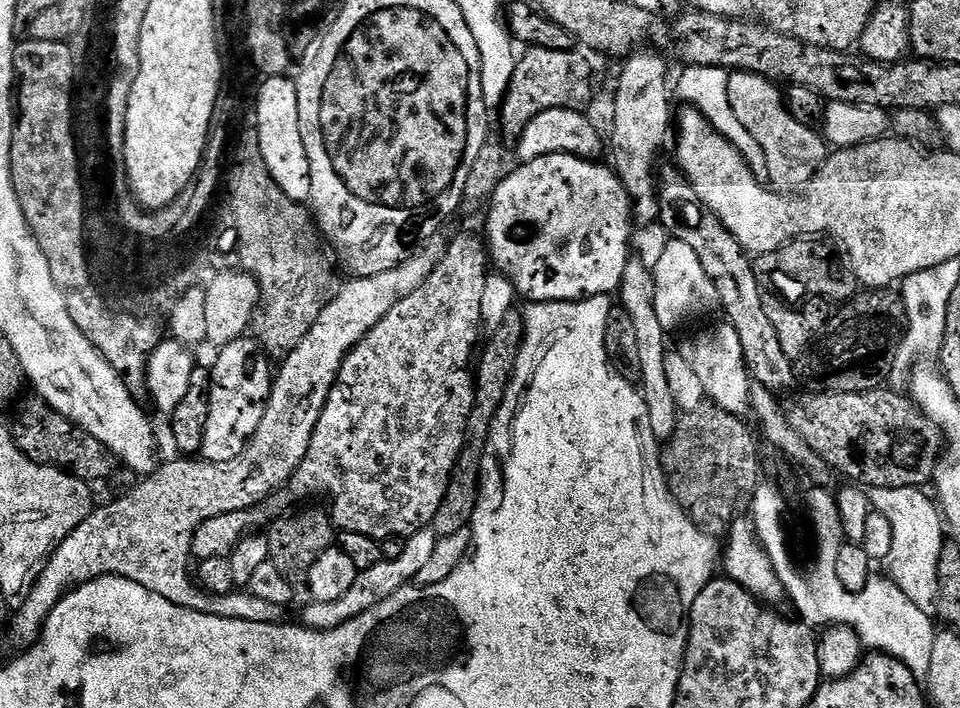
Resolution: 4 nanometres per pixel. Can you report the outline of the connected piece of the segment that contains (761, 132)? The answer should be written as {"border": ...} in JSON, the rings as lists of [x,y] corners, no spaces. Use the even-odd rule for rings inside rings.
{"border":[[[732,72],[728,77],[730,106],[738,122],[750,130],[750,138],[758,142],[766,158],[766,176],[772,179],[771,187],[792,194],[803,189],[815,176],[816,169],[824,163],[830,148],[815,127],[798,122],[789,114],[785,97],[776,88],[779,87],[773,81],[753,72]]]}

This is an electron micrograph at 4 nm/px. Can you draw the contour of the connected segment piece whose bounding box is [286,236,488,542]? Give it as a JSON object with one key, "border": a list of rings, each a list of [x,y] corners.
{"border":[[[460,236],[456,241],[449,243],[446,248],[446,255],[444,257],[444,261],[438,265],[438,267],[434,270],[434,274],[430,274],[430,278],[426,283],[422,285],[418,290],[414,290],[414,294],[410,294],[406,298],[402,298],[402,302],[398,302],[396,306],[357,345],[355,345],[351,352],[344,359],[344,364],[340,368],[340,373],[336,378],[336,382],[332,387],[332,391],[329,394],[328,404],[325,406],[324,411],[319,413],[318,416],[318,427],[312,436],[312,443],[308,445],[308,451],[306,455],[303,457],[304,460],[300,465],[295,465],[294,471],[292,473],[291,479],[288,481],[286,485],[286,492],[289,492],[292,496],[297,496],[298,499],[304,500],[307,496],[312,496],[316,492],[316,487],[320,487],[322,491],[325,492],[326,495],[332,499],[332,510],[330,509],[330,517],[337,529],[340,532],[353,532],[354,534],[362,534],[370,537],[372,540],[376,540],[379,542],[383,542],[385,540],[389,540],[392,537],[407,537],[409,534],[417,531],[421,527],[422,521],[420,521],[420,516],[429,515],[429,513],[434,513],[439,510],[439,506],[441,502],[444,500],[444,496],[447,494],[447,490],[450,485],[450,481],[453,479],[454,469],[458,464],[458,457],[461,453],[462,444],[461,441],[456,441],[456,436],[452,433],[452,428],[460,427],[460,430],[467,429],[468,426],[468,416],[471,414],[471,410],[476,398],[476,387],[477,381],[474,379],[474,372],[471,368],[468,369],[473,363],[474,358],[468,355],[468,344],[476,348],[476,345],[472,343],[472,324],[480,324],[476,320],[476,308],[482,310],[482,298],[486,294],[486,289],[484,288],[488,284],[488,280],[484,277],[484,252],[486,256],[486,248],[483,243],[480,244],[475,240],[472,236]]]}

